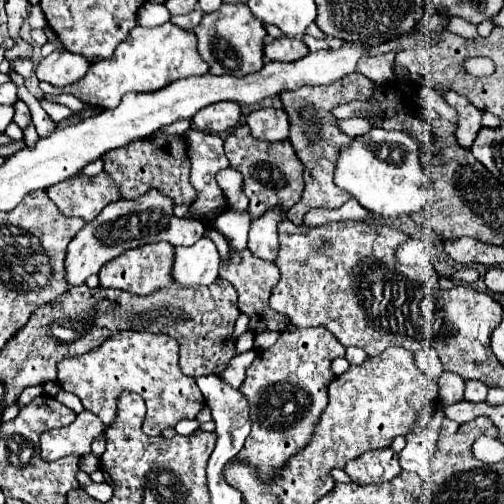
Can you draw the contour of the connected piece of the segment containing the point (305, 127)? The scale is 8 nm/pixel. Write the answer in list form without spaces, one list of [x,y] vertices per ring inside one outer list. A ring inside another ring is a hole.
[[[354,72],[354,74],[348,74],[346,78],[340,78],[338,82],[330,84],[330,86],[302,86],[298,90],[286,90],[280,94],[280,100],[282,100],[282,106],[290,118],[290,144],[294,146],[294,152],[298,156],[298,160],[302,162],[304,166],[304,192],[302,192],[302,198],[296,206],[292,206],[286,216],[292,224],[298,224],[302,222],[304,214],[310,210],[310,208],[340,208],[346,200],[350,200],[352,196],[346,194],[342,188],[338,188],[334,184],[334,170],[336,170],[336,160],[338,160],[338,154],[344,146],[350,146],[354,142],[352,136],[340,132],[340,128],[336,126],[336,116],[332,114],[332,108],[338,106],[338,104],[346,104],[346,102],[352,102],[352,100],[370,100],[374,94],[374,84]],[[300,108],[308,108],[308,114],[304,116],[300,112]]]

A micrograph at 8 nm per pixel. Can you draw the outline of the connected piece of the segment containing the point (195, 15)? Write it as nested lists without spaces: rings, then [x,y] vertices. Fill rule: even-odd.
[[[196,8],[196,10],[192,10],[192,12],[190,12],[190,14],[186,14],[186,16],[172,16],[172,18],[170,18],[170,22],[172,22],[172,24],[176,24],[176,26],[180,26],[180,28],[194,30],[194,28],[202,22],[202,16],[204,16],[204,12],[202,12],[200,8]]]

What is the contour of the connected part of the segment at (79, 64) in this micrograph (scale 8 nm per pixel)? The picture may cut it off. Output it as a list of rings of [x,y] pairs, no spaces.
[[[56,50],[40,60],[36,66],[36,78],[50,82],[52,86],[70,86],[84,78],[88,68],[90,62],[84,56],[68,50]]]

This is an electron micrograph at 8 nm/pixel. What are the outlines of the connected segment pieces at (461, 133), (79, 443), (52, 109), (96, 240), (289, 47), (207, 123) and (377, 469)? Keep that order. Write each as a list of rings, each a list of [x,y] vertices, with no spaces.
[[[448,92],[448,94],[444,94],[444,98],[452,108],[456,108],[456,112],[460,116],[460,122],[458,122],[458,128],[456,128],[456,138],[458,138],[460,146],[470,148],[472,140],[476,138],[478,130],[482,128],[482,114],[484,112],[470,106],[470,102],[466,102],[466,98],[462,98],[460,94]]]
[[[88,410],[80,412],[70,426],[54,428],[42,434],[40,438],[40,454],[42,460],[52,462],[64,456],[86,456],[92,452],[92,442],[102,436],[106,426],[98,416]]]
[[[40,100],[42,108],[48,112],[48,116],[54,120],[54,122],[60,122],[64,118],[70,118],[72,116],[72,110],[62,106],[62,104],[56,104],[56,102],[48,102],[48,100]]]
[[[150,190],[146,196],[138,200],[118,200],[108,204],[92,222],[88,222],[70,242],[66,254],[66,280],[70,286],[80,286],[88,276],[98,274],[104,264],[118,258],[126,250],[138,248],[150,242],[170,242],[172,246],[192,246],[205,234],[204,223],[192,218],[180,218],[172,212],[172,202],[158,194],[158,190]]]
[[[282,36],[278,40],[270,40],[264,46],[264,54],[268,60],[276,60],[276,62],[296,62],[300,58],[304,58],[310,50],[306,48],[306,44],[300,38],[290,38],[290,36]]]
[[[218,102],[214,106],[206,106],[200,110],[192,120],[194,126],[198,126],[204,132],[226,132],[240,124],[240,104],[236,102]]]
[[[380,448],[370,450],[350,462],[346,462],[344,472],[356,482],[356,484],[380,484],[388,482],[394,476],[400,474],[400,464],[396,458],[396,452],[392,448]]]

